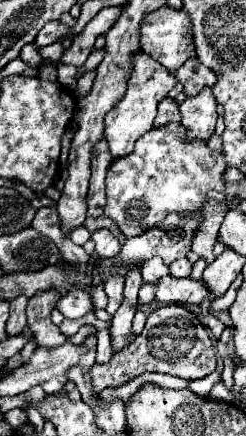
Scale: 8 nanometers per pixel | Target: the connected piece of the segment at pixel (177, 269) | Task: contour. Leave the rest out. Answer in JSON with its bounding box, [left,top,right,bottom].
[169,261,193,277]

